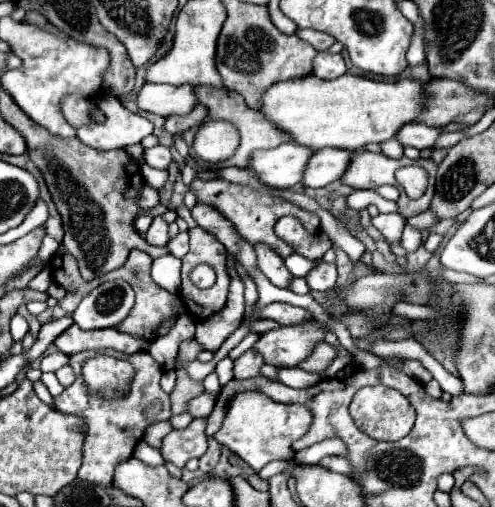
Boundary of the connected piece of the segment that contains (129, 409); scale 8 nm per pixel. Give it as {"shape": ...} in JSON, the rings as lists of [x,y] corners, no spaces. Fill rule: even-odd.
{"shape":[[[96,350],[72,354],[72,370],[78,376],[72,386],[64,388],[64,392],[58,398],[54,398],[54,404],[56,404],[56,410],[60,410],[62,414],[74,414],[86,422],[86,438],[84,438],[82,466],[78,470],[78,478],[92,482],[92,484],[100,484],[100,486],[112,486],[112,476],[114,476],[116,464],[120,464],[120,460],[128,460],[128,456],[132,456],[134,446],[138,444],[138,438],[144,436],[144,430],[150,424],[154,424],[156,420],[168,420],[172,416],[172,412],[170,412],[170,398],[166,392],[162,392],[162,388],[158,384],[160,376],[162,376],[162,368],[152,360],[152,356],[148,352],[136,352],[136,354],[122,354],[116,350],[102,352],[102,354],[110,354],[114,358],[132,362],[136,368],[136,376],[130,384],[128,396],[122,400],[102,400],[98,396],[88,394],[80,380],[80,364],[86,358],[96,356],[96,354],[98,354]],[[158,400],[162,404],[160,414],[146,418],[146,408]]]}

